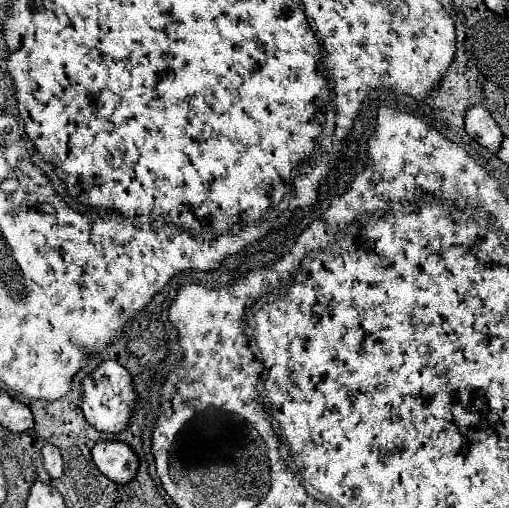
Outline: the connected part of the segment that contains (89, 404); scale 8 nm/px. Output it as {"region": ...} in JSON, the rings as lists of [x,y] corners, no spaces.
{"region":[[[116,360],[100,362],[94,372],[90,372],[82,378],[82,404],[80,404],[80,408],[84,412],[84,418],[96,430],[102,430],[108,434],[122,430],[130,420],[134,400],[136,400],[136,394],[132,388],[132,378],[130,378],[128,370],[124,366],[120,366]]]}

